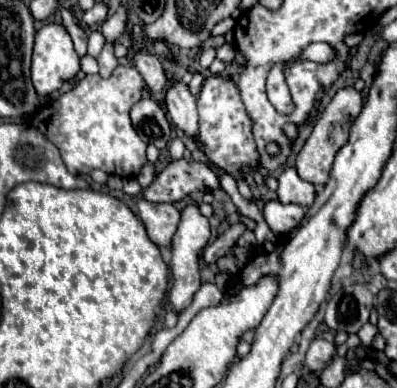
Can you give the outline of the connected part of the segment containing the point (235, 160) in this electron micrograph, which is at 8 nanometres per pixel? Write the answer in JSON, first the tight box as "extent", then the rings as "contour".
{"extent":[195,75,259,173],"contour":[[[225,75],[207,77],[197,97],[197,107],[199,107],[199,137],[195,143],[199,151],[207,155],[213,169],[235,173],[243,167],[259,165],[259,153],[253,139],[253,121],[245,111],[237,81],[233,77]]]}

